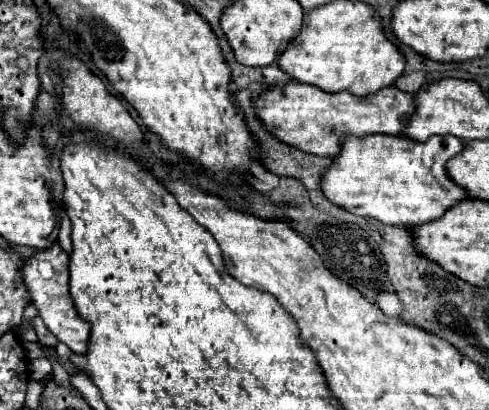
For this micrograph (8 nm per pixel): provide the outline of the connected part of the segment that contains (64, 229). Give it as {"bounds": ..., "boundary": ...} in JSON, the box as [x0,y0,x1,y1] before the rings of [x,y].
{"bounds":[60,215,72,255],"boundary":[[[62,215],[62,225],[60,225],[60,247],[70,255],[72,253],[72,243],[70,243],[70,219],[66,215]]]}

